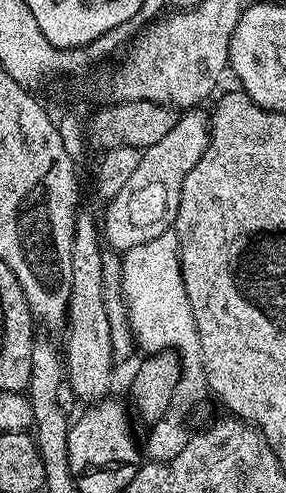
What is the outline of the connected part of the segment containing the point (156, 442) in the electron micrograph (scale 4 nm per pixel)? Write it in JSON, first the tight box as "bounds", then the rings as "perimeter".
{"bounds":[121,229,206,462],"perimeter":[[[176,229],[163,232],[163,236],[155,236],[155,240],[147,240],[147,244],[138,244],[136,248],[124,251],[121,258],[121,292],[125,299],[126,310],[129,313],[130,328],[133,330],[133,340],[146,355],[160,350],[174,351],[181,360],[181,379],[175,388],[173,403],[165,416],[148,427],[149,439],[143,442],[143,454],[148,461],[166,462],[179,456],[183,448],[187,448],[191,437],[191,430],[181,426],[185,422],[185,413],[200,400],[206,397],[205,369],[203,356],[199,344],[199,332],[195,324],[195,312],[191,312],[191,300],[187,296],[187,288],[183,284],[181,271],[181,241],[177,239]]]}

